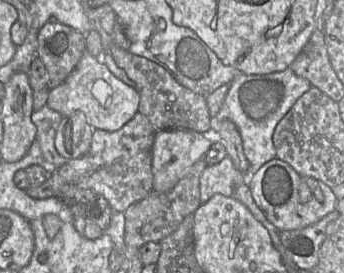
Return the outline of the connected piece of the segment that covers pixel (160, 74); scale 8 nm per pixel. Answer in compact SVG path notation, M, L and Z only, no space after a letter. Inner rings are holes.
M116 44L111 45L109 52L117 66L136 83L140 94L138 112L145 115L157 131L184 129L205 133L211 129L211 116L205 97L181 85L167 69L156 62L134 55Z

